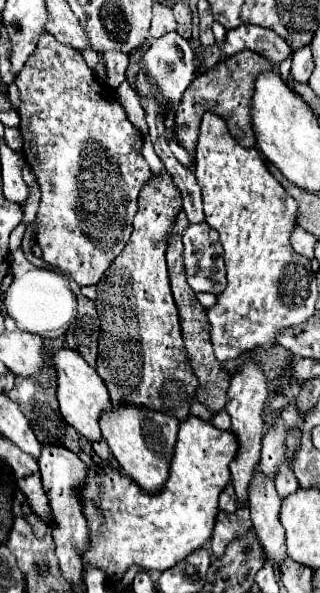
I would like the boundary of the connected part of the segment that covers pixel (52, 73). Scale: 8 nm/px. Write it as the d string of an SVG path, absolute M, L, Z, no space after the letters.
M42 31L36 51L18 73L16 87L20 91L18 129L24 139L22 155L36 175L42 193L34 221L36 243L48 265L66 271L80 287L96 285L106 267L130 239L132 219L138 209L138 193L152 177L152 171L140 153L144 137L128 121L114 91L108 91L106 83L96 81L94 71L86 65L80 51L58 43L48 31Z

